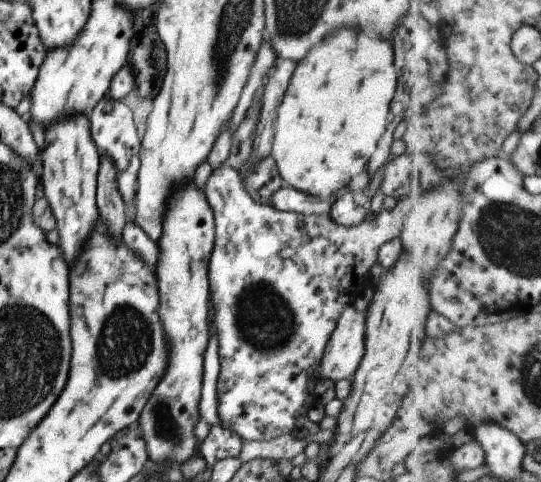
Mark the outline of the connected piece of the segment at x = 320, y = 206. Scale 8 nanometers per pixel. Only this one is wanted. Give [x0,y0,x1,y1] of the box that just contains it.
[269,188,335,214]

